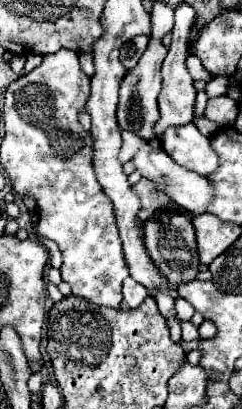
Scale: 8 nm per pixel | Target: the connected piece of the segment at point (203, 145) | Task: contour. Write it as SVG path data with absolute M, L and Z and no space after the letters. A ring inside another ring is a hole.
M195 123L169 127L161 135L161 147L175 163L207 177L219 167L215 151L209 147L209 139L199 133Z

